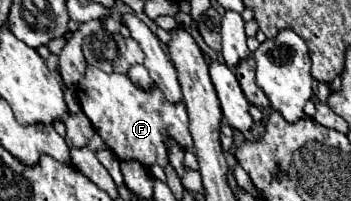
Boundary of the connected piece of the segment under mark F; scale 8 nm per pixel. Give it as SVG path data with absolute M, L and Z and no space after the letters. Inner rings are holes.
M87 66L83 82L77 86L77 96L93 128L119 160L139 160L143 166L159 164L165 168L169 164L165 146L167 138L175 140L175 136L183 136L177 140L183 150L193 146L183 102L171 104L157 86L147 92L135 86L127 74L105 74L95 66Z

